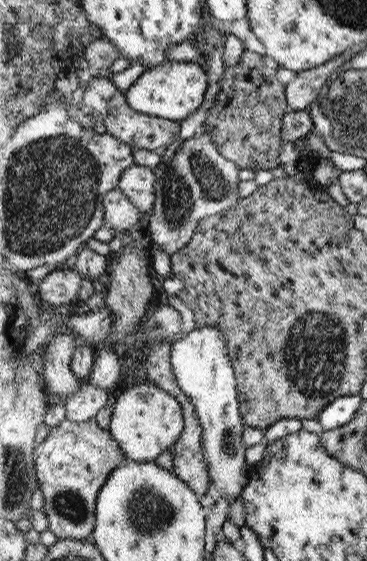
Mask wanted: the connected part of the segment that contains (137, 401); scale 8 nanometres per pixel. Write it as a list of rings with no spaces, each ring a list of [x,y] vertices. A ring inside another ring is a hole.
[[[156,384],[138,385],[128,388],[115,403],[111,429],[122,444],[127,460],[154,461],[166,450],[172,450],[186,431],[185,406],[169,390]]]

